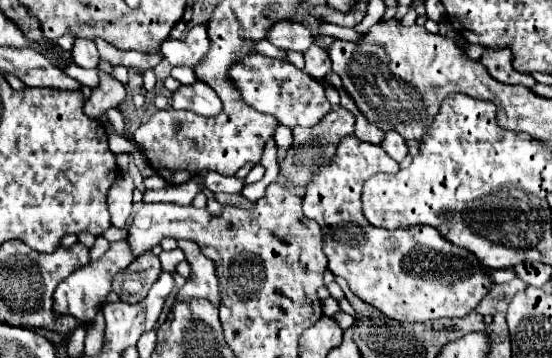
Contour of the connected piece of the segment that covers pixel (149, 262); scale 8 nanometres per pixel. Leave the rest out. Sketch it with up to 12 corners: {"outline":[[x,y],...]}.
{"outline":[[151,251],[117,273],[115,293],[137,303],[161,275]]}

